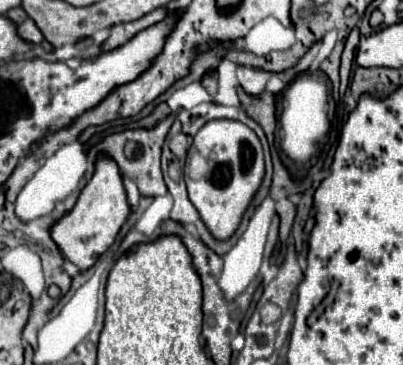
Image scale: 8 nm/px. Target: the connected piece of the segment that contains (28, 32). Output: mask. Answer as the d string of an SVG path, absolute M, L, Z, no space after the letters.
M27 19L25 23L19 25L19 35L23 35L23 39L31 39L31 43L39 45L43 41L43 33L39 31L39 27L35 25L33 19Z

